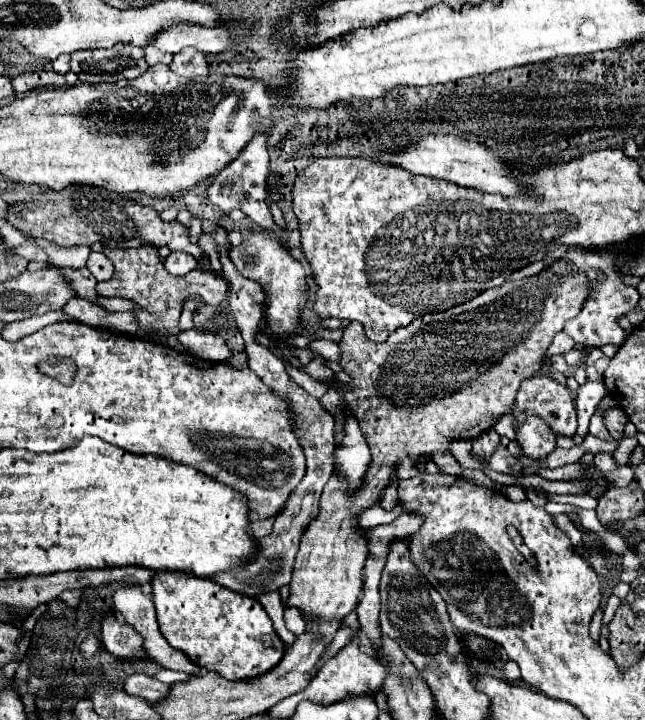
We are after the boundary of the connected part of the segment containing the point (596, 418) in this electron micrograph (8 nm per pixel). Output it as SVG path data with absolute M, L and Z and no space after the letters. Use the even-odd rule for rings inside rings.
M595 413L591 417L591 427L589 427L589 433L600 439L611 439L609 431L606 429L605 425L601 423L601 413Z

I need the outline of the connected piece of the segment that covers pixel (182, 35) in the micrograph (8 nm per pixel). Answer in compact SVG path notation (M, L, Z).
M181 23L181 27L169 27L169 31L161 31L161 35L157 35L153 43L149 43L149 47L155 47L165 53L179 53L183 47L195 47L201 53L219 53L219 51L229 49L231 45L233 45L233 37L227 37L225 29L197 27L193 23Z

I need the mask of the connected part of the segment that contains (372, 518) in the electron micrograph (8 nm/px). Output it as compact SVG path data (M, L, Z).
M379 504L364 510L358 516L358 523L365 528L375 527L393 522L399 515L403 513L400 505L396 505L393 510L385 511Z

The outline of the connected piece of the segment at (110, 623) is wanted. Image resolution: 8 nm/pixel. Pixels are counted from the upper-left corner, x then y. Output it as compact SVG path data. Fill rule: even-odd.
M117 611L103 615L101 643L111 655L123 661L131 661L133 653L143 653L143 639L137 631L133 631L133 627L129 627L129 623L125 623L125 619L117 615Z

